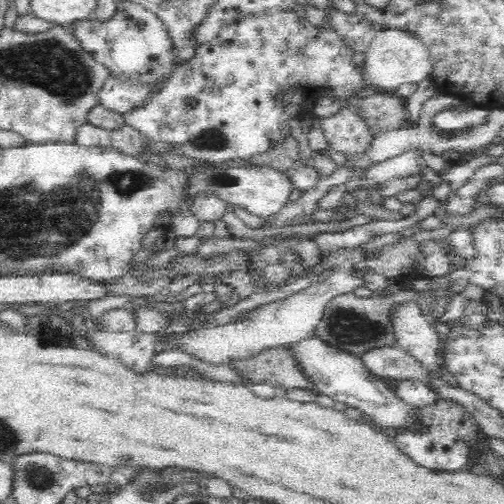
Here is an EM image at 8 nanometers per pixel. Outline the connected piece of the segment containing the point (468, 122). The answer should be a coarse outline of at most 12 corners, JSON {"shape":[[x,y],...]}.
{"shape":[[456,107],[437,112],[433,123],[456,133],[482,124],[488,109]]}

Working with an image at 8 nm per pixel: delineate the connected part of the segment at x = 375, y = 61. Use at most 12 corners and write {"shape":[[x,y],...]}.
{"shape":[[379,30],[359,68],[374,91],[430,78],[424,43]]}

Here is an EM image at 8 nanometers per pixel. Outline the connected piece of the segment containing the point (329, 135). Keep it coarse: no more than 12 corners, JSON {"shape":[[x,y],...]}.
{"shape":[[347,106],[318,118],[328,144],[344,156],[369,147],[363,120]]}

